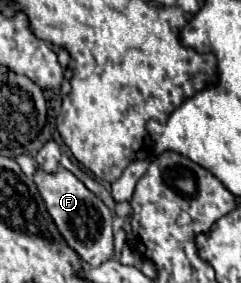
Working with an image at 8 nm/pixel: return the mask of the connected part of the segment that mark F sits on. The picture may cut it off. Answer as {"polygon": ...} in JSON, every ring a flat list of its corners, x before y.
{"polygon":[[62,166,54,174,36,168,34,182,44,200,44,206,48,208,48,214,52,216,52,222,56,224,68,246,80,256,80,260,84,260,90,266,100,266,104,260,112,258,114,254,112,212,96,194,88,192,84,182,80,182,72,172,68,172]]}

